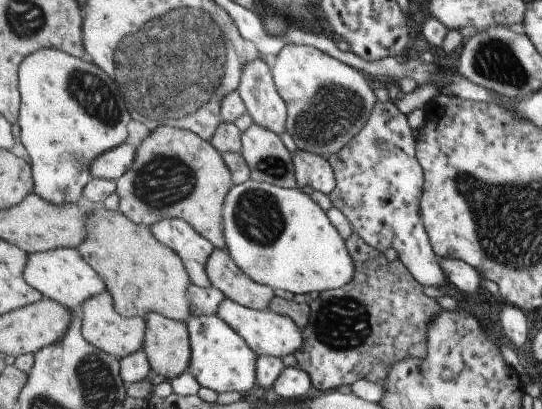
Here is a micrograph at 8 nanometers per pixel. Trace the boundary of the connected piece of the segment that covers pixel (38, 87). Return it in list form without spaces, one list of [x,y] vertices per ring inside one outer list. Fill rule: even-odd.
[[[58,48],[31,54],[19,68],[19,127],[35,179],[35,193],[48,203],[76,203],[94,178],[92,163],[128,141],[132,112],[118,85],[100,67]]]

